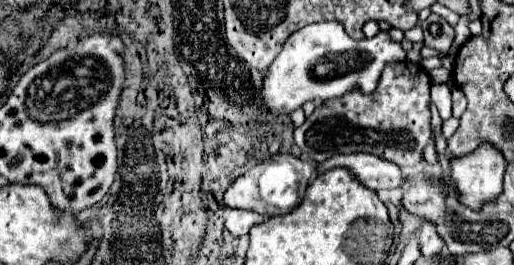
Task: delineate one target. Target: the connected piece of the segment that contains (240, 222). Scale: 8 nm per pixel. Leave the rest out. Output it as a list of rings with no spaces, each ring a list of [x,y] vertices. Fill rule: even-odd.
[[[232,209],[226,211],[226,229],[234,235],[234,237],[242,237],[248,235],[248,231],[252,229],[252,225],[258,225],[264,221],[264,215],[254,213],[254,211],[240,211],[240,209]]]

